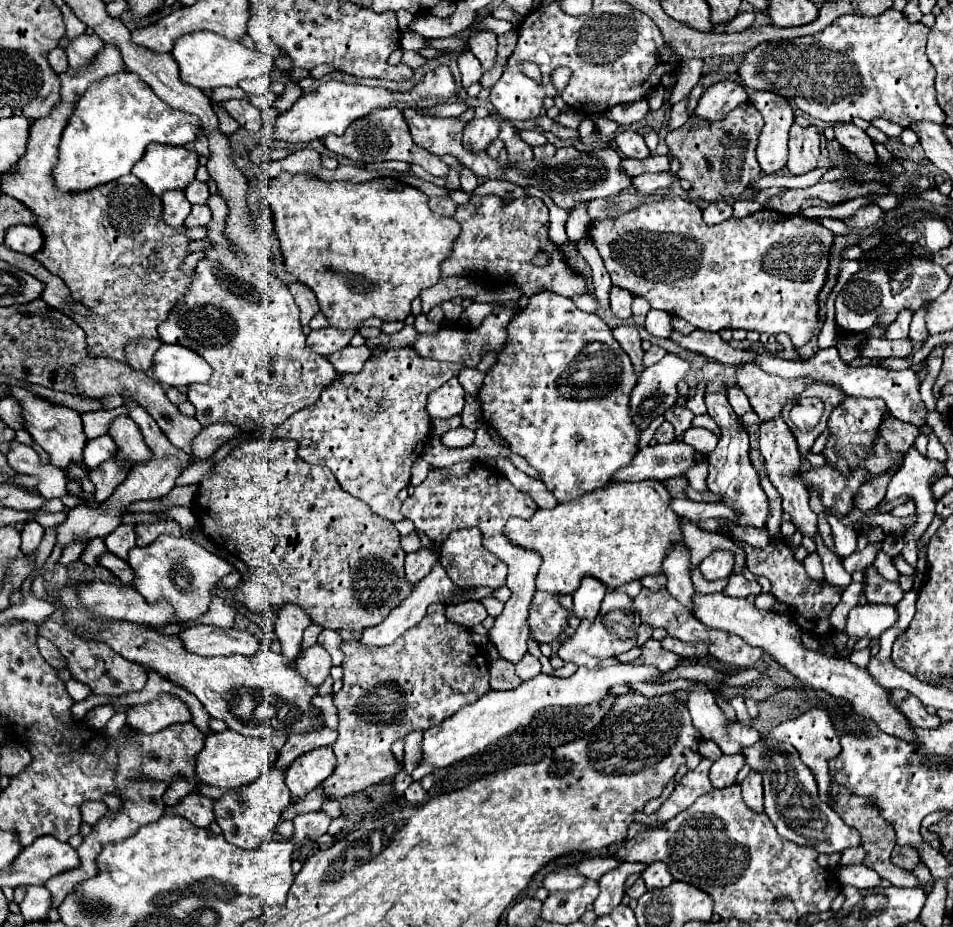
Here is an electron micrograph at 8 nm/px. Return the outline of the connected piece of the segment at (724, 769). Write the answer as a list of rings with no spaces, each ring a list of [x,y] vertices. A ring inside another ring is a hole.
[[[720,756],[710,768],[710,782],[714,788],[728,788],[736,782],[738,770],[744,766],[744,756]]]

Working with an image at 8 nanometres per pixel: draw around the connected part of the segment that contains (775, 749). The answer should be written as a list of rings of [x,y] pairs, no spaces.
[[[760,738],[756,744],[744,750],[744,756],[746,764],[754,772],[762,774],[766,814],[782,838],[800,846],[812,846],[822,854],[834,854],[852,846],[860,846],[860,834],[846,826],[842,818],[826,802],[820,800],[816,778],[808,766],[800,762],[800,756],[792,744]]]

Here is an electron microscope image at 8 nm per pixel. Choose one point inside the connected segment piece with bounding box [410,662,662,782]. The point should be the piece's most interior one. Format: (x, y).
(472, 728)

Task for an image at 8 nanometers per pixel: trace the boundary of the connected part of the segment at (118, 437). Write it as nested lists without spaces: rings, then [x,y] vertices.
[[[118,416],[112,422],[108,434],[114,438],[114,442],[118,446],[116,462],[120,466],[134,468],[134,466],[150,462],[152,452],[148,450],[140,428],[134,424],[134,420],[130,416]]]

